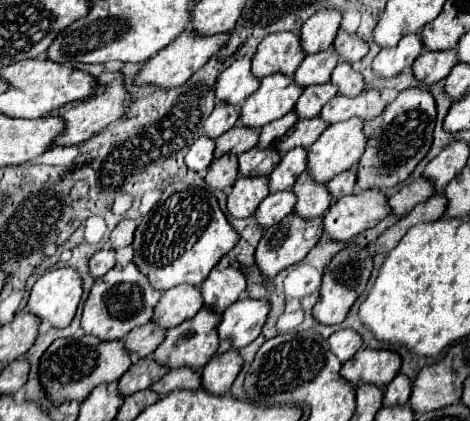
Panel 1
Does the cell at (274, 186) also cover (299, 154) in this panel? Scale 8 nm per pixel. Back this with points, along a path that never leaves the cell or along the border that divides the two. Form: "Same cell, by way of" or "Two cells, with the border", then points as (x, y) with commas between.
Same cell, by way of (277, 175)

